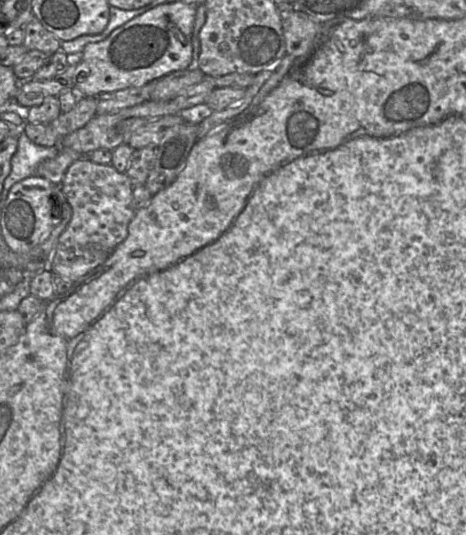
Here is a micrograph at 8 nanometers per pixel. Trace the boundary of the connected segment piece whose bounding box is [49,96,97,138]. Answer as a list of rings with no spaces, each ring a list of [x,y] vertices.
[[[80,96],[70,111],[61,112],[49,125],[62,138],[85,126],[96,115],[97,102],[95,97]]]

